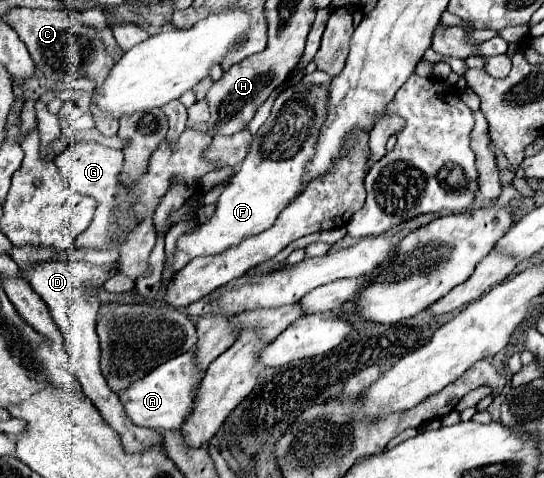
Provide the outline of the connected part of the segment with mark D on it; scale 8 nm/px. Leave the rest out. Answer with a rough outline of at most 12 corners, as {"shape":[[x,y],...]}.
{"shape":[[45,262],[25,270],[63,332],[71,370],[125,452],[161,444],[125,416],[99,370],[91,296],[117,264]]}

